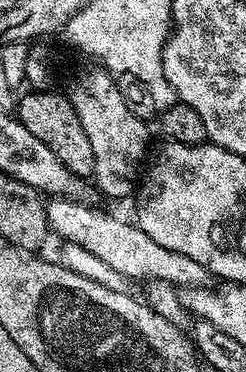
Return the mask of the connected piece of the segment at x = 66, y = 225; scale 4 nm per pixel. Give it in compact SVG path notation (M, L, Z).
M52 199L47 202L48 227L53 234L61 237L61 242L76 244L78 247L90 251L97 259L102 259L103 263L112 267L118 275L124 277L129 282L132 281L165 281L168 285L180 285L184 289L199 289L207 286L210 275L202 263L194 263L194 259L189 259L187 255L178 255L178 251L170 251L170 247L162 247L159 243L154 243L146 231L142 231L139 224L123 221L120 217L110 217L100 210L90 209L88 204L81 201L70 201L67 199Z

